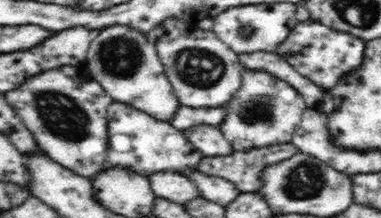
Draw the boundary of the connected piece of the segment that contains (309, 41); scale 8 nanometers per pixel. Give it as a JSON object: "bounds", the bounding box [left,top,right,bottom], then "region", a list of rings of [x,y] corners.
{"bounds":[276,21,365,90],"region":[[[306,21],[295,24],[292,33],[278,45],[276,53],[280,54],[300,75],[326,90],[334,87],[344,75],[354,72],[354,69],[359,67],[364,50],[365,42],[358,36],[336,31],[316,21]]]}

